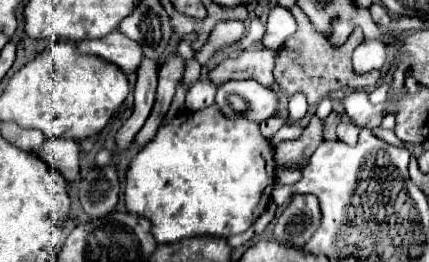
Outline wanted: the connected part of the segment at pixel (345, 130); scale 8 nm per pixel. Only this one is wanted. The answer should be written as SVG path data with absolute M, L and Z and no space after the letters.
M341 122L336 130L338 139L351 146L356 145L359 133L360 128L349 122Z

